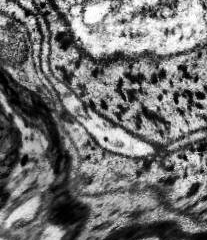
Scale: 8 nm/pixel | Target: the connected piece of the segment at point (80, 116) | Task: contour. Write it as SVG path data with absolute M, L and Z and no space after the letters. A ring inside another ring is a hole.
M42 43L40 59L42 59L42 73L54 85L54 89L56 89L56 93L60 97L60 103L66 109L66 113L72 115L76 121L80 121L88 129L88 133L94 137L94 141L104 151L110 151L110 153L116 153L116 155L126 155L126 157L146 157L146 155L152 155L150 149L142 149L140 155L138 155L138 147L136 147L138 145L138 141L136 141L138 137L134 133L128 133L120 125L108 121L106 117L100 117L90 105L84 105L72 93L72 89L68 89L64 83L60 83L50 73L50 67L48 67L48 43Z

